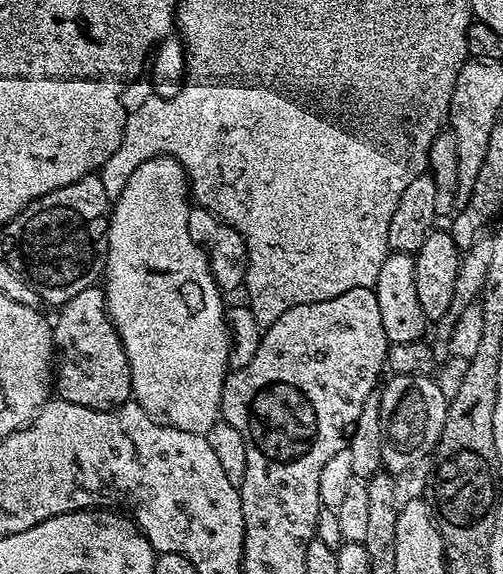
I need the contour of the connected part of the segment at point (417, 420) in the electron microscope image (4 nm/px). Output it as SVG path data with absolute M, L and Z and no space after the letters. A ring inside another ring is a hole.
M397 373L388 376L382 382L377 396L383 432L381 435L383 469L394 475L405 471L405 467L409 467L412 463L417 463L417 459L431 457L441 435L441 427L445 427L448 403L441 393L436 378Z

